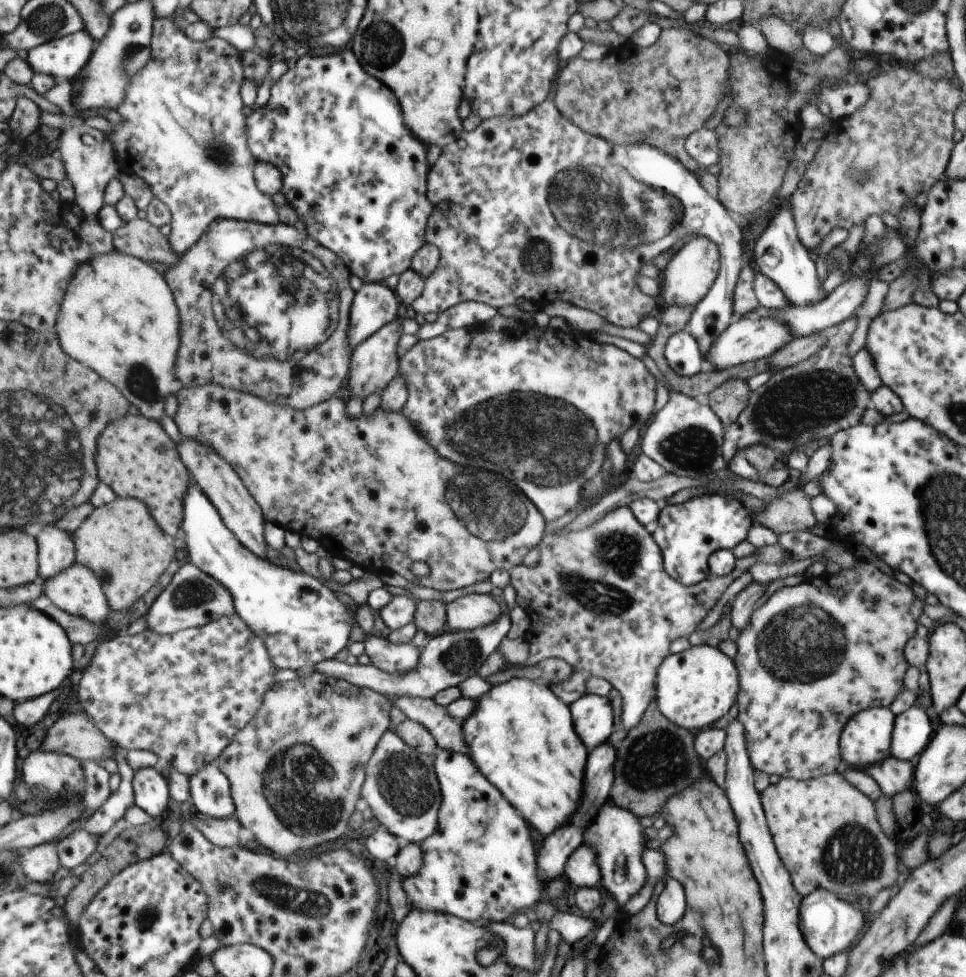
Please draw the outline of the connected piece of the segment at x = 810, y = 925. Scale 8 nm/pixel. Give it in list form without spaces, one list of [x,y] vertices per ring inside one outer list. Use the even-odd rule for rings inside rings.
[[[825,889],[814,890],[802,897],[799,914],[803,938],[807,946],[822,960],[837,952],[850,950],[851,946],[857,942],[857,936],[863,928],[863,914],[859,912],[859,908],[839,900],[833,892]]]

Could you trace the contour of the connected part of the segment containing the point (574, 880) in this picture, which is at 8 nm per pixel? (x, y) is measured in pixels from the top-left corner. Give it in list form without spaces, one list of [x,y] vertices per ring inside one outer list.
[[[581,844],[566,860],[563,876],[570,889],[599,885],[599,868],[595,864],[595,852],[591,846]]]

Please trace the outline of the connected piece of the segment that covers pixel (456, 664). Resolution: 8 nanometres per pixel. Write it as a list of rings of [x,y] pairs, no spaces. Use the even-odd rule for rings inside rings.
[[[501,612],[495,622],[487,626],[474,628],[466,631],[451,631],[444,629],[430,637],[429,642],[421,647],[421,654],[417,658],[417,666],[409,670],[407,674],[385,674],[375,666],[369,665],[349,665],[341,657],[323,660],[315,664],[317,673],[333,678],[348,680],[351,684],[365,686],[369,690],[376,690],[388,701],[397,696],[411,696],[411,698],[429,698],[451,686],[458,686],[465,678],[477,674],[479,666],[491,652],[495,651],[499,642],[506,636],[510,622],[506,612]]]

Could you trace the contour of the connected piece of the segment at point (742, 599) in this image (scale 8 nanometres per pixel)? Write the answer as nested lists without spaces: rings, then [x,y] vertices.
[[[752,580],[735,594],[730,606],[730,622],[735,630],[741,630],[743,626],[747,626],[749,616],[761,601],[768,585],[761,586],[755,580]]]

